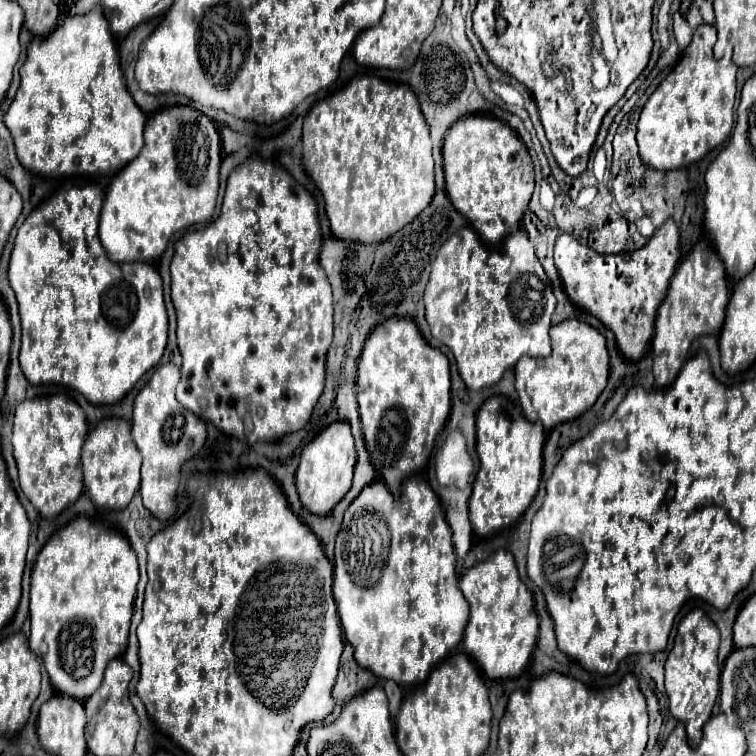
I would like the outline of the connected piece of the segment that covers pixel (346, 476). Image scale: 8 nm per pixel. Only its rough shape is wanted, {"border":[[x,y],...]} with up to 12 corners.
{"border":[[336,421],[302,449],[302,505],[328,515],[350,489],[356,451]]}

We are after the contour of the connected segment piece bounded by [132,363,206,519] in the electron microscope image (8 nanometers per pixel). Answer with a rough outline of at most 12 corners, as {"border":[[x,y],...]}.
{"border":[[160,365],[134,399],[144,457],[140,495],[156,519],[178,507],[180,469],[206,423],[174,397],[180,369]]}

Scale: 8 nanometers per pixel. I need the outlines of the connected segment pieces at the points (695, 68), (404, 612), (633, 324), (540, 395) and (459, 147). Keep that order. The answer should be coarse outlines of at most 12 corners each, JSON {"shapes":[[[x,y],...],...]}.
{"shapes":[[[700,25],[650,95],[636,139],[670,171],[732,131],[738,67]],[[424,477],[362,489],[334,599],[358,665],[426,681],[464,637]],[[674,219],[650,245],[600,255],[556,239],[566,295],[612,329],[650,345],[680,261]],[[566,319],[552,353],[522,357],[528,421],[552,429],[588,411],[608,383],[600,331]],[[470,115],[442,153],[452,205],[488,245],[534,191],[508,123]]]}

